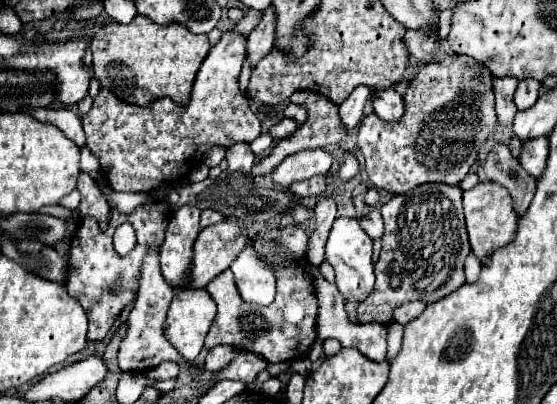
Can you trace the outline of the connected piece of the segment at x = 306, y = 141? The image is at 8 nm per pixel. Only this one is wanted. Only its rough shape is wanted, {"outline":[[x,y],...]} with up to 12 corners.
{"outline":[[311,92],[289,98],[309,110],[307,122],[253,166],[269,174],[285,156],[345,138],[337,106]]}

